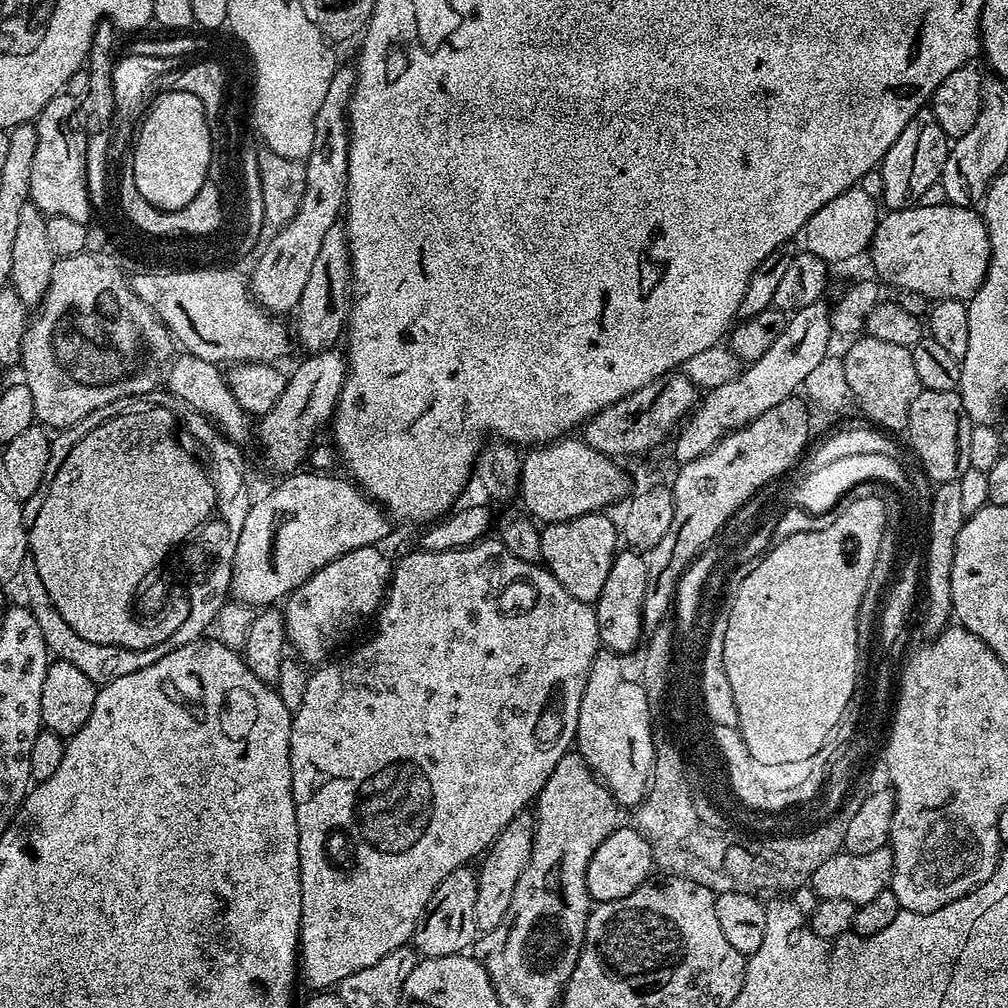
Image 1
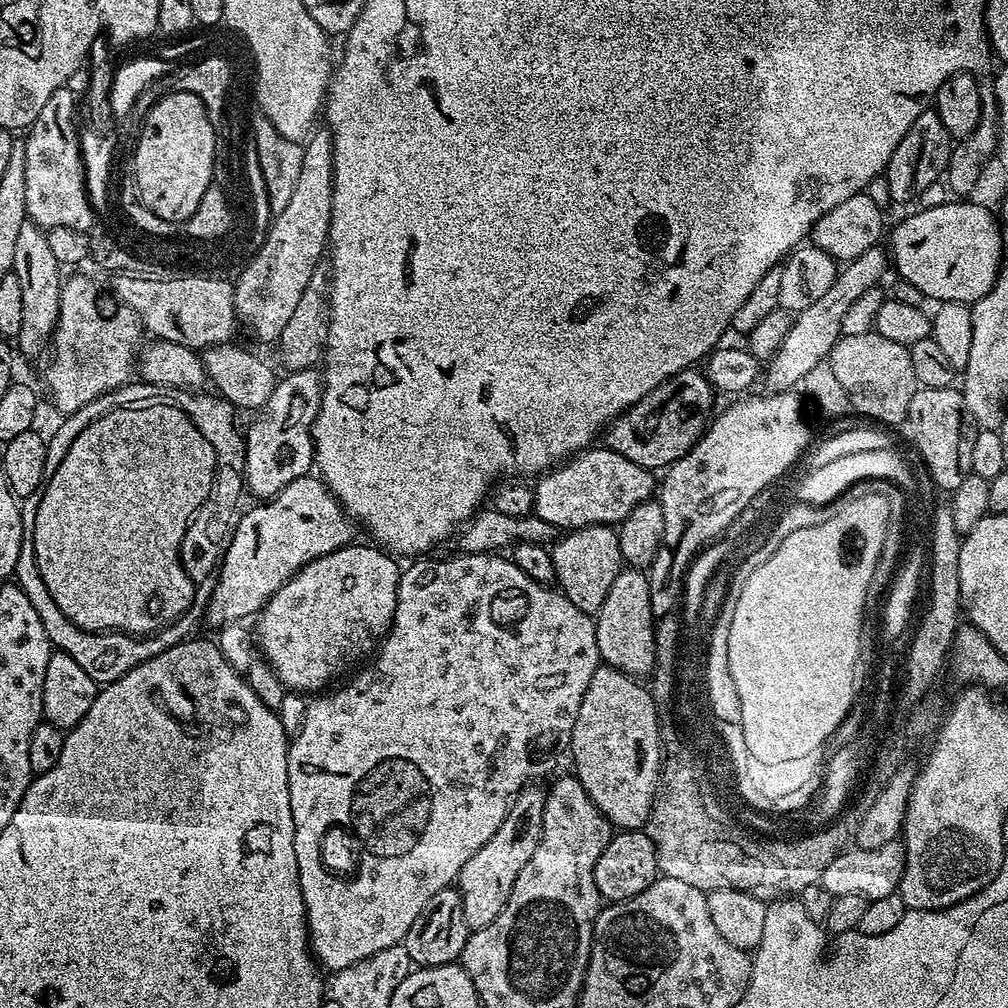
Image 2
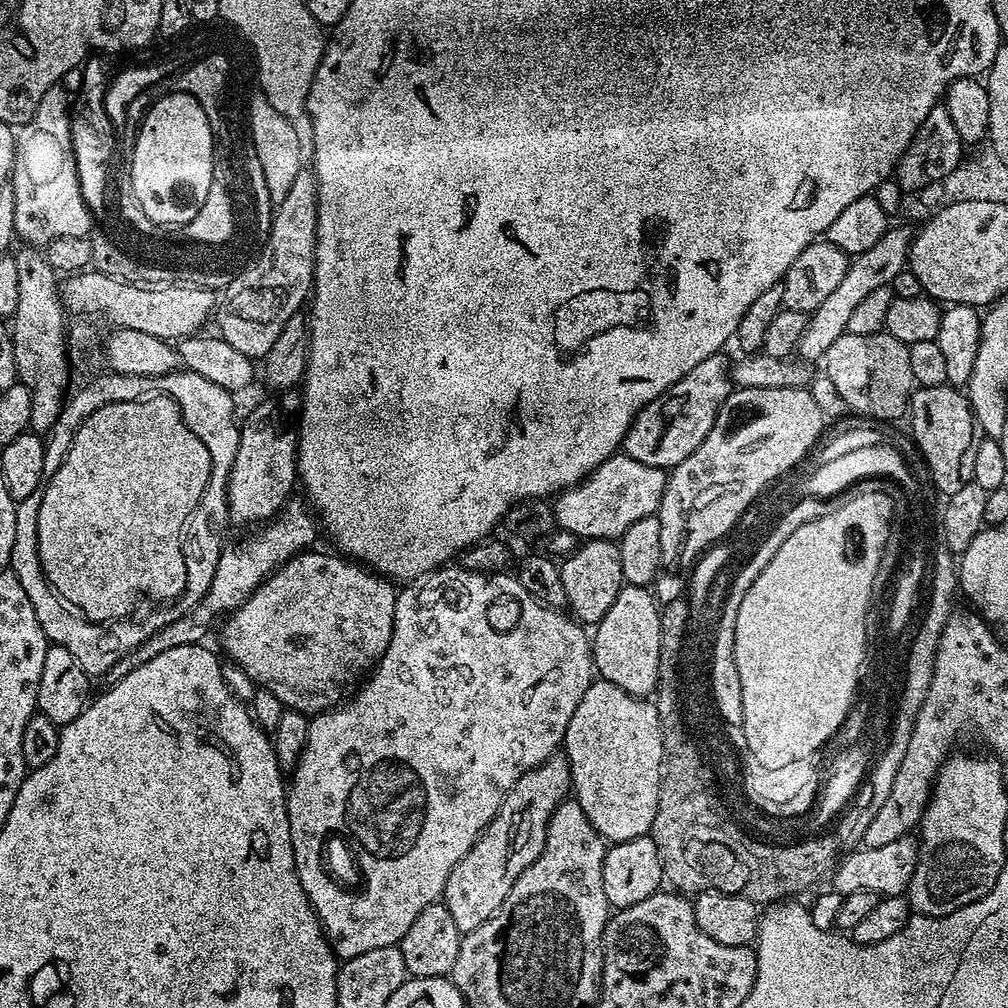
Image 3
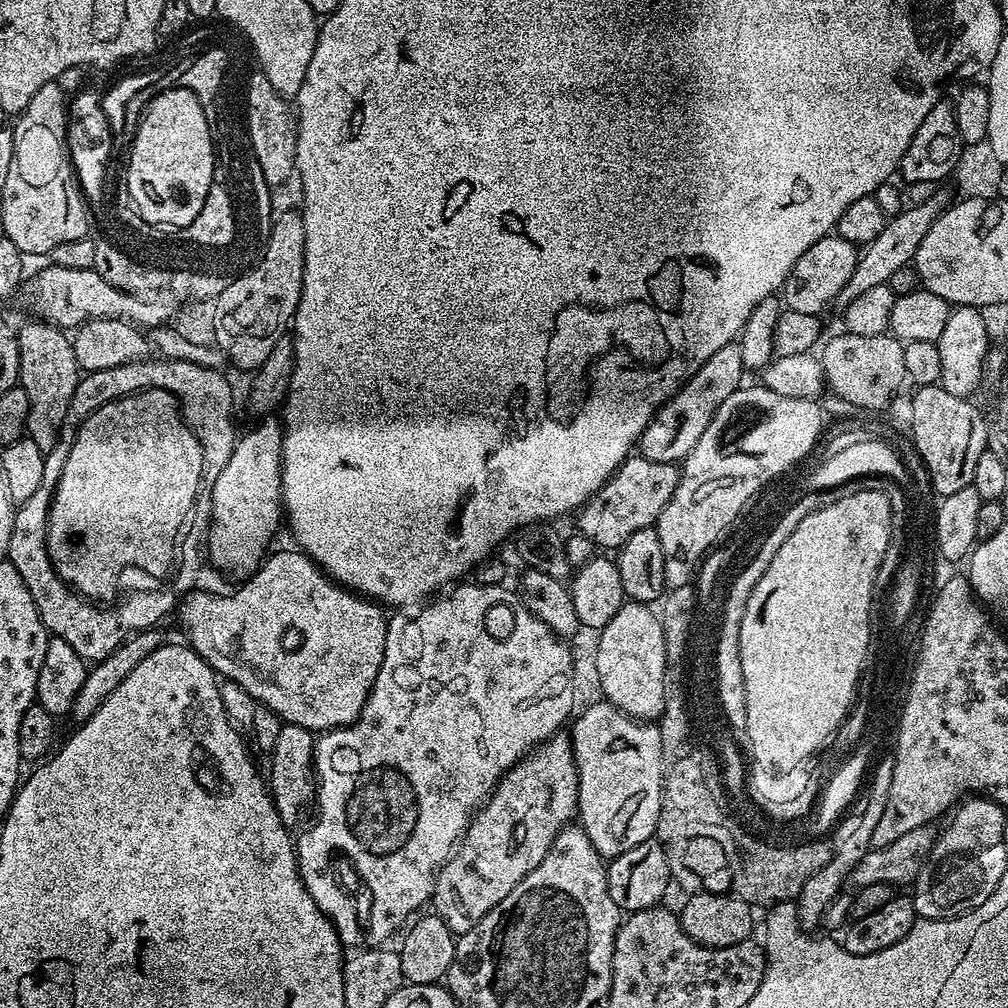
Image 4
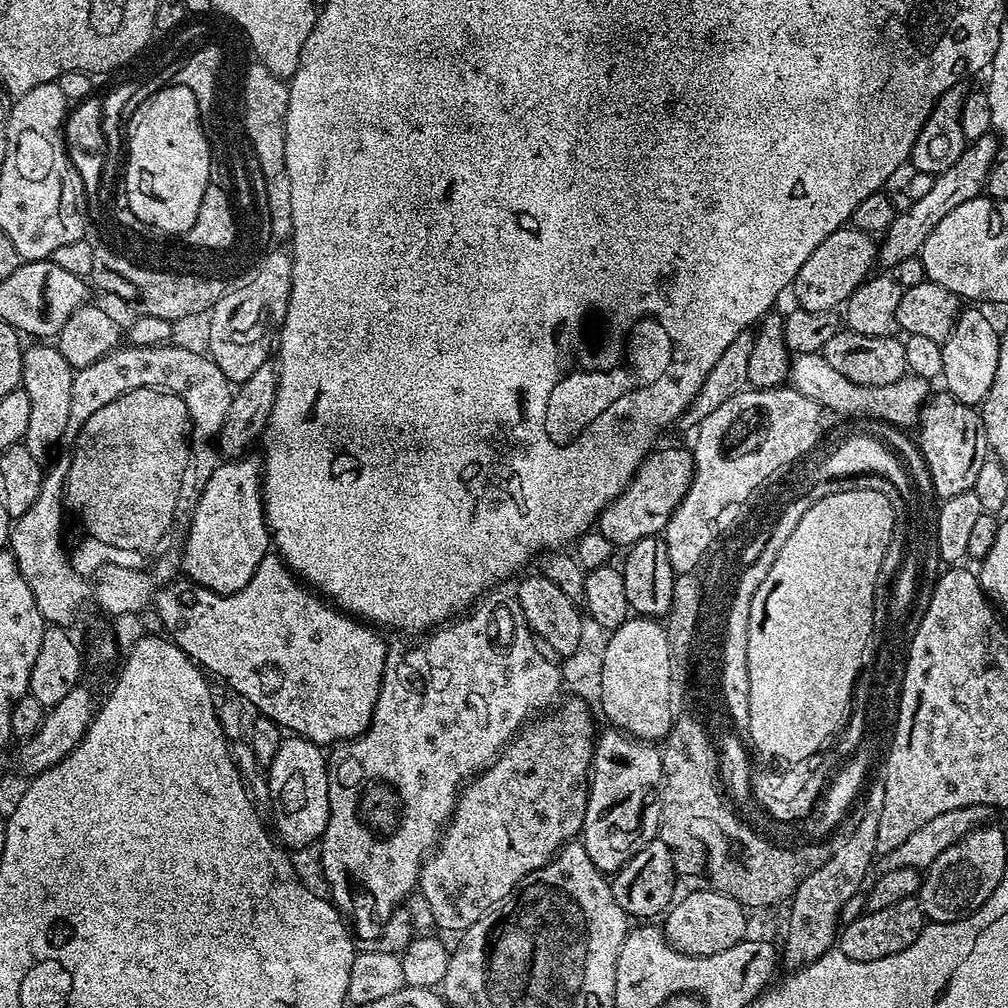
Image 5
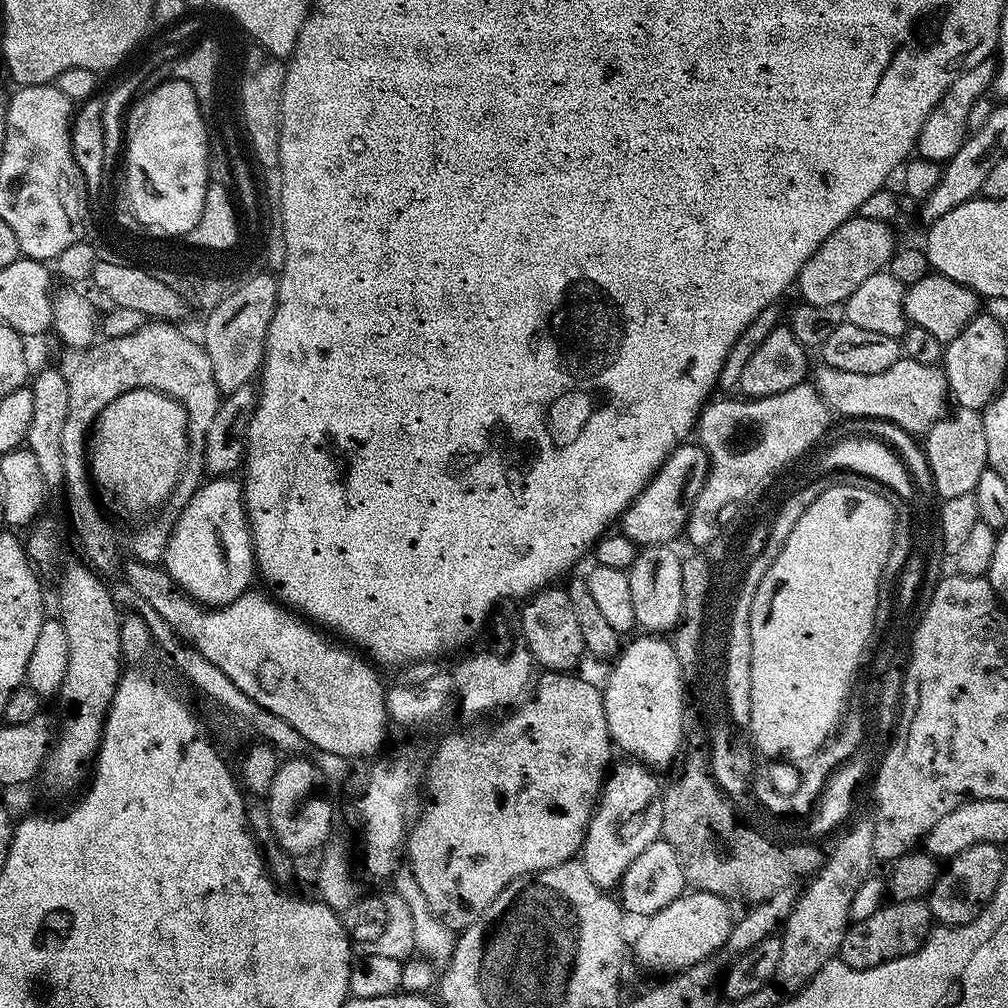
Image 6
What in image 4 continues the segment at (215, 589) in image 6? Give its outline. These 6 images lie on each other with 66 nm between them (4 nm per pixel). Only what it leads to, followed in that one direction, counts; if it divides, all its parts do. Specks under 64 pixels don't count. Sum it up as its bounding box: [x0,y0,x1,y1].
[206,418,282,578]

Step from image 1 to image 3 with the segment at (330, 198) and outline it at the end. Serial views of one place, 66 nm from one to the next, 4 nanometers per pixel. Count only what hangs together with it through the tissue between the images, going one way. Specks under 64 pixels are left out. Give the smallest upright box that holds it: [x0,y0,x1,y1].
[214,166,318,358]

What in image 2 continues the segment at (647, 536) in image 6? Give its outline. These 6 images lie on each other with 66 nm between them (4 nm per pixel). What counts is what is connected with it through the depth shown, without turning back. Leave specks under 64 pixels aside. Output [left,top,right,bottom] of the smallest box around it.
[534,446,653,530]

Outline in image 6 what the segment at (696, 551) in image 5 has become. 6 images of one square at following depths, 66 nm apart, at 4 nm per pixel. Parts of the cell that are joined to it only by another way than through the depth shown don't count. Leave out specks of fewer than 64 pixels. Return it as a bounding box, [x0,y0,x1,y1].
[686,382,830,546]

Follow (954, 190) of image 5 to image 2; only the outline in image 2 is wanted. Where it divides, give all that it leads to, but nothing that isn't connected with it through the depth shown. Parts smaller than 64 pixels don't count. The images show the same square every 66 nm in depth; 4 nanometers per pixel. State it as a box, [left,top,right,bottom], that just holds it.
[766,246,890,392]

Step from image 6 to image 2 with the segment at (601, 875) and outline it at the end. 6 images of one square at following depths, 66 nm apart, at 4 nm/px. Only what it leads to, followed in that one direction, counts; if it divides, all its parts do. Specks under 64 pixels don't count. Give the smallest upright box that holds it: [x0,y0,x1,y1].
[570,668,662,830]

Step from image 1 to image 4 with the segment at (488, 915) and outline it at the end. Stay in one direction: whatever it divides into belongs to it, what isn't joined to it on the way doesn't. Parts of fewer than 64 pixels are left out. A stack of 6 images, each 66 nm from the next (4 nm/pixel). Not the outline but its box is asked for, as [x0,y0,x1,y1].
[431,734,580,934]

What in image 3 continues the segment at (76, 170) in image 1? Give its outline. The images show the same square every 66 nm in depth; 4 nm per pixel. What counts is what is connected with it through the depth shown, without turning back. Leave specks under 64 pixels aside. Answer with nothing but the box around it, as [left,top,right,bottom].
[10,86,94,246]

